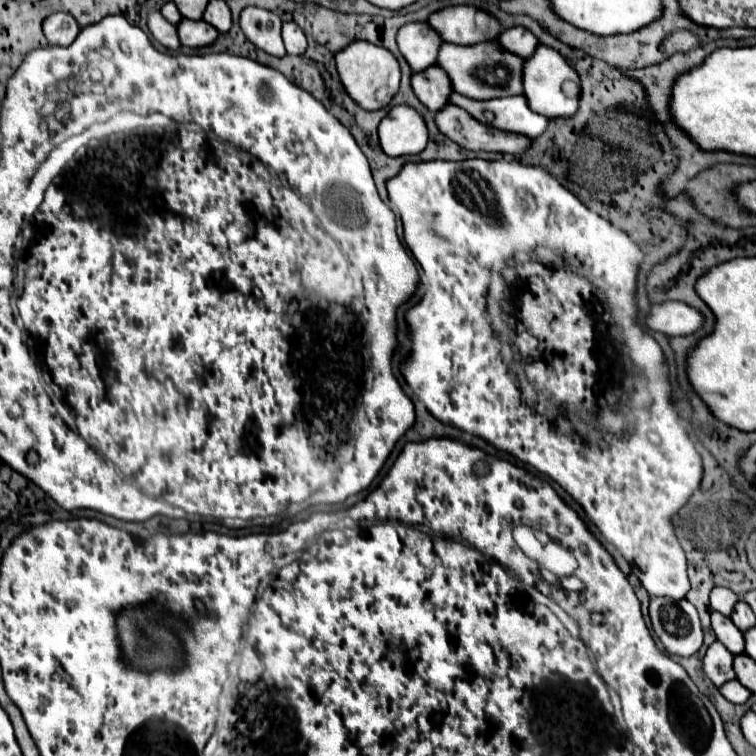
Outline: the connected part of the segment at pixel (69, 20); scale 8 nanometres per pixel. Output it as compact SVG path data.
M53 13L43 21L43 33L49 45L71 45L79 33L79 25L69 13Z

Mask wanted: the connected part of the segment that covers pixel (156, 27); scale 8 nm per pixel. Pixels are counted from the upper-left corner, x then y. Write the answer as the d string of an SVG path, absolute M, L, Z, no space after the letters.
M149 13L149 29L153 33L153 37L165 45L167 49L179 49L181 47L181 41L179 41L179 33L177 33L177 27L167 23L167 19L163 19L161 13Z

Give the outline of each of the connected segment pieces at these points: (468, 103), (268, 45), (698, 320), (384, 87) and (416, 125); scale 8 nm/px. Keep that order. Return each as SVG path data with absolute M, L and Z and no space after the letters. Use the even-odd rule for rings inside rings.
M453 93L451 103L463 107L477 121L485 125L493 125L503 131L521 133L531 139L537 139L539 135L543 135L549 125L547 117L535 115L535 111L527 107L525 95L515 95L507 99L489 99L479 103L477 99L467 99L465 95Z
M245 7L241 11L239 23L245 37L253 45L275 57L285 55L285 47L281 39L281 19L275 13L261 7Z
M665 301L653 305L651 315L647 317L647 325L653 331L661 331L669 337L677 335L691 335L705 325L705 317L695 307L679 301Z
M355 41L343 51L335 55L337 61L337 71L341 75L341 83L345 85L347 93L363 107L363 109L381 109L387 107L393 95L399 91L399 81L401 81L401 67L395 55L379 45L373 45L369 41Z
M411 105L391 107L379 123L379 141L387 155L421 153L427 145L429 131L425 119Z

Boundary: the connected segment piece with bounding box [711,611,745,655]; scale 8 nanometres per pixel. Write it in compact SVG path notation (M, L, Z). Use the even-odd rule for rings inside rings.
M717 611L711 613L711 625L713 625L713 631L717 635L717 639L733 653L733 655L739 655L743 653L743 633L735 627L735 623L725 617L725 615L719 615Z

